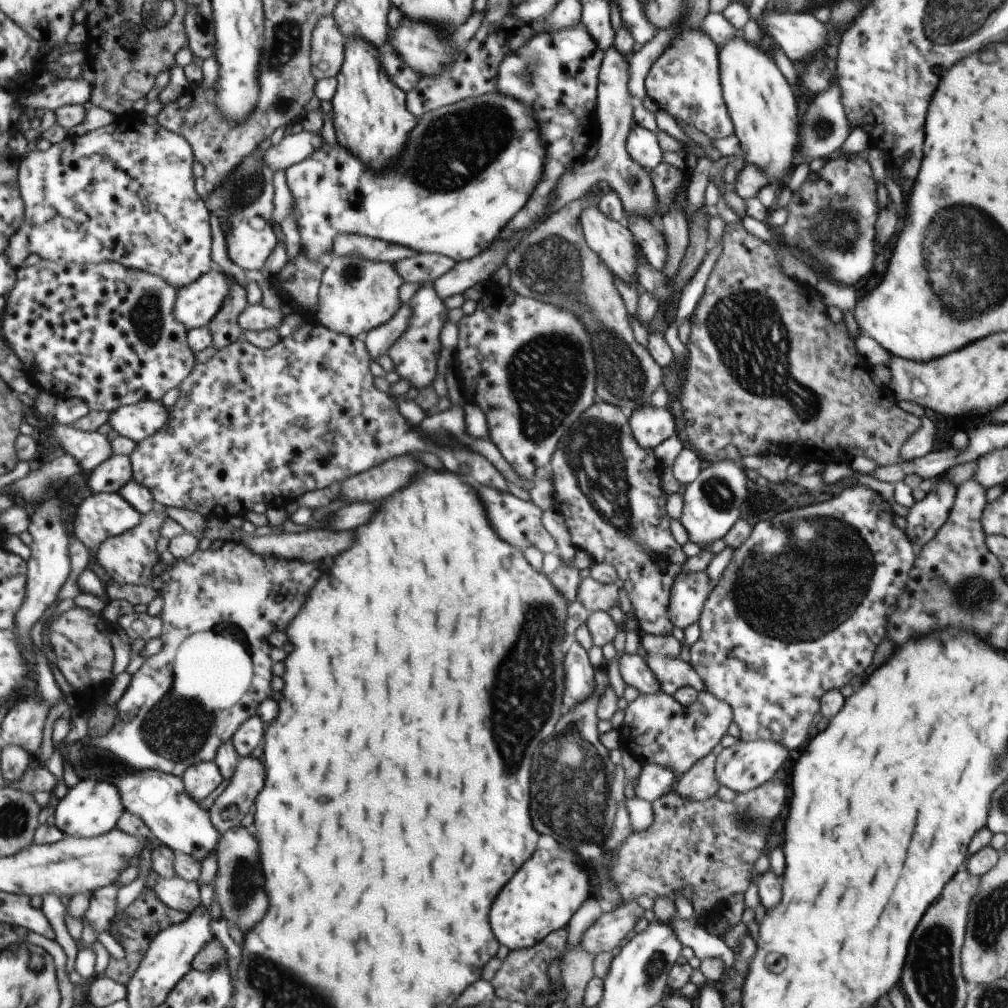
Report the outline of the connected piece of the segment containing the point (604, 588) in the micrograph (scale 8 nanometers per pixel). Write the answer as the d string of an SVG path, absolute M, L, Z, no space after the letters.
M592 577L581 579L576 598L582 608L588 613L596 611L608 612L610 608L620 604L620 581L614 584L604 584Z

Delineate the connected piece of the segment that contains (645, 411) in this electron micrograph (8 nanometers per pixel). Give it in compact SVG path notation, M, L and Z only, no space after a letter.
M643 405L629 415L629 422L637 442L645 448L656 448L674 435L674 418L667 408Z

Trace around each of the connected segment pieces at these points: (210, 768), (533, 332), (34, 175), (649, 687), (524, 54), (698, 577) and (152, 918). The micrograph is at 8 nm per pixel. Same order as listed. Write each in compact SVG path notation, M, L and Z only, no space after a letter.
M206 761L191 766L183 776L190 794L202 802L208 796L212 796L226 780L218 761Z
M492 283L477 300L476 312L457 324L459 330L456 354L462 370L462 386L467 402L475 401L488 416L490 439L514 472L535 484L535 472L553 460L561 438L596 401L598 387L597 356L590 344L590 330L574 312L562 310L539 300L516 294L510 285Z
M130 117L117 118L113 123L105 127L100 127L95 131L90 131L85 135L78 134L68 135L63 141L52 145L50 150L44 151L38 148L25 154L20 161L19 184L22 190L22 196L26 204L26 220L22 228L18 230L7 250L10 264L14 268L21 269L26 267L26 259L31 254L39 254L42 259L59 261L71 264L102 262L122 262L127 267L136 270L148 270L166 278L172 286L178 289L185 289L200 280L205 274L212 272L217 268L212 256L214 250L214 230L212 230L212 211L210 210L207 200L202 198L201 192L197 188L197 177L194 176L194 164L196 164L197 155L193 148L193 143L189 141L184 134L168 130L168 128L158 124L142 124L140 120L134 120Z
M623 653L618 660L620 674L627 686L634 686L644 694L662 693L660 682L654 672L648 668L646 661L637 654Z
M580 26L558 32L538 32L500 63L496 90L534 108L534 118L538 120L549 146L549 158L541 184L526 206L506 225L506 234L500 234L500 240L512 240L516 232L542 220L549 210L548 204L552 202L550 194L554 192L562 174L566 174L576 162L586 162L586 150L598 142L596 84L600 64L604 64L602 58L605 58L605 50L594 42L593 35L586 27Z
M705 572L682 574L674 581L674 594L669 604L669 617L673 626L685 629L690 624L699 622L711 588Z
M145 888L140 896L125 910L118 908L117 916L112 922L112 934L118 933L122 936L122 941L119 942L126 951L126 958L115 959L111 958L108 968L104 972L104 976L120 982L120 984L129 985L133 981L134 975L141 968L142 962L148 956L151 945L156 940L158 934L169 929L172 925L182 924L190 918L188 912L176 910L168 906L162 901L158 892Z

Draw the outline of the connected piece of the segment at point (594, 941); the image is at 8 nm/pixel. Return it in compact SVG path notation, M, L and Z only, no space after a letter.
M636 901L625 903L616 910L607 910L586 930L579 944L590 954L600 956L616 946L622 946L634 933L638 920L644 918L644 908Z

